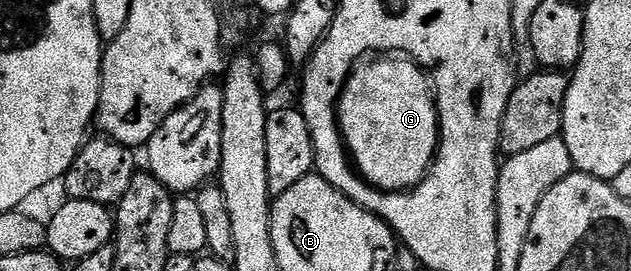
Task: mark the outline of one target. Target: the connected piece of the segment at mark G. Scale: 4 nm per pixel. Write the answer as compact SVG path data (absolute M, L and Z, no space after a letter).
M408 57L358 62L337 100L335 126L362 179L379 191L412 191L433 166L439 142L430 76Z

